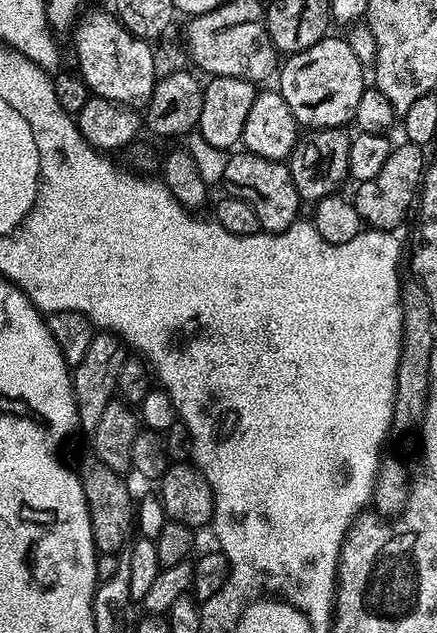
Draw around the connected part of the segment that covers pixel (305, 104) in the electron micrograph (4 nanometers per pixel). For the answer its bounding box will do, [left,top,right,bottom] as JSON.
[278,38,366,129]

